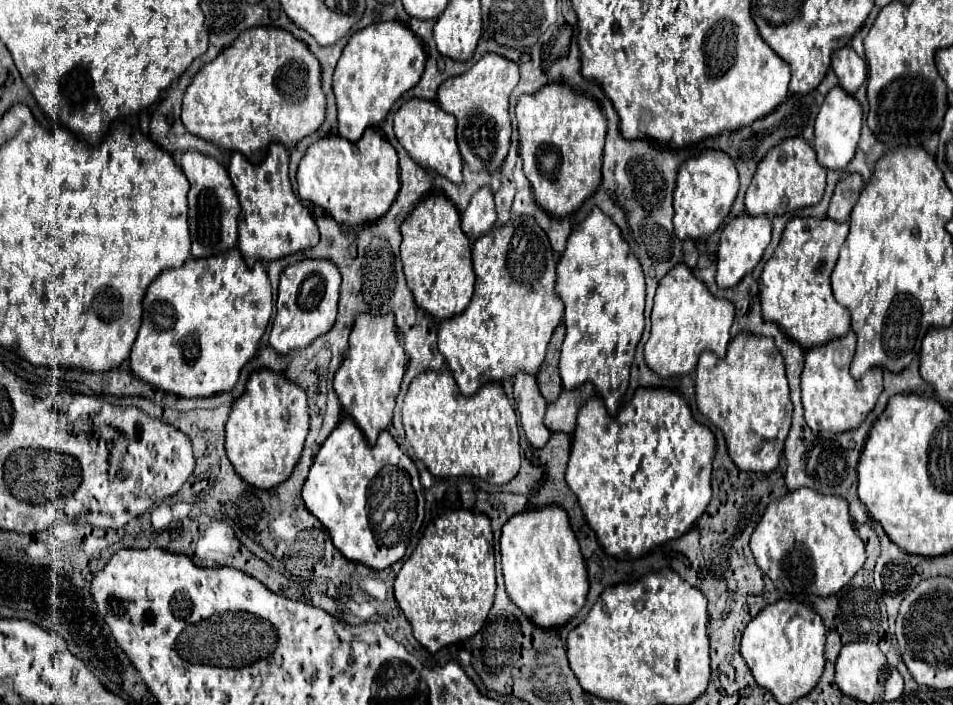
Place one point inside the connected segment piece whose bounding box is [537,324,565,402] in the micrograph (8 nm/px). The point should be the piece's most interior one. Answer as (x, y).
(548, 378)

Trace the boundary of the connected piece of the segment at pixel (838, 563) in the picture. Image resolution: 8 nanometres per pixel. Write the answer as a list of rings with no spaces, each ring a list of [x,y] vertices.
[[[805,486],[765,508],[751,536],[751,552],[759,568],[771,580],[781,582],[785,590],[817,596],[837,594],[865,562],[865,544],[855,530],[847,500],[823,496]]]

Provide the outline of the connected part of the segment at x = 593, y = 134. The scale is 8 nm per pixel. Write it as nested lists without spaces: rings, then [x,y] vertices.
[[[557,82],[543,86],[535,94],[523,94],[515,106],[515,116],[519,122],[519,154],[537,204],[553,218],[569,216],[601,184],[601,160],[607,134],[603,110],[593,98]]]

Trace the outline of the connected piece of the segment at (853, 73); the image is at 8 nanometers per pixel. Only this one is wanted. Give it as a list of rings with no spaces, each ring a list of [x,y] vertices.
[[[851,46],[837,48],[831,54],[831,68],[837,74],[841,88],[849,94],[855,94],[867,78],[867,62],[861,56],[857,56],[857,52]]]

